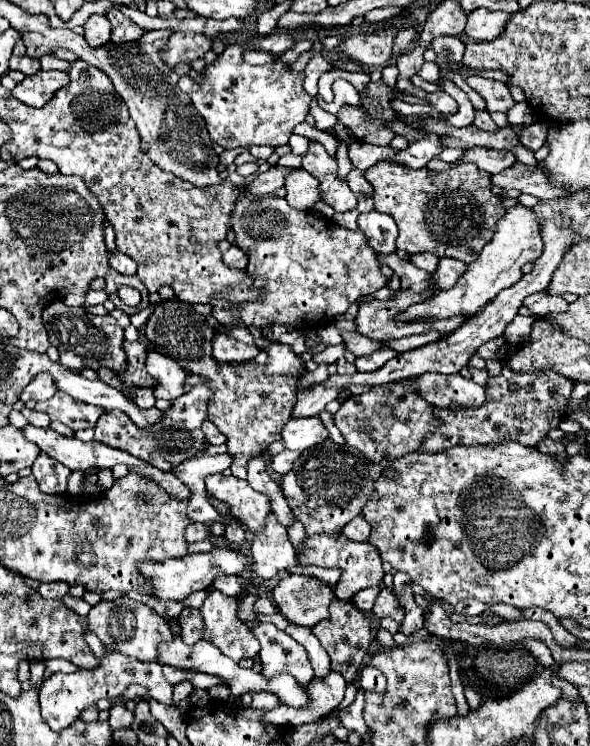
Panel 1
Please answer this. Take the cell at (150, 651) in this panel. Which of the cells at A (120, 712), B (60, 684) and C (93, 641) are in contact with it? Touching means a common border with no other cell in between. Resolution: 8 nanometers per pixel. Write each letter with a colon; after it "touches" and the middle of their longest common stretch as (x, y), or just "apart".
A: apart
B: touches (131, 656)
C: touches (98, 637)

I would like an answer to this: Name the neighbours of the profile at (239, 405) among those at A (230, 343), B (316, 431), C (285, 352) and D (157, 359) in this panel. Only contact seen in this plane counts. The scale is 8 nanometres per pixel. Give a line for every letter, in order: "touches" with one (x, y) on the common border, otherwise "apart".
A: touches (225, 361)
B: touches (284, 427)
C: touches (278, 374)
D: touches (170, 358)

